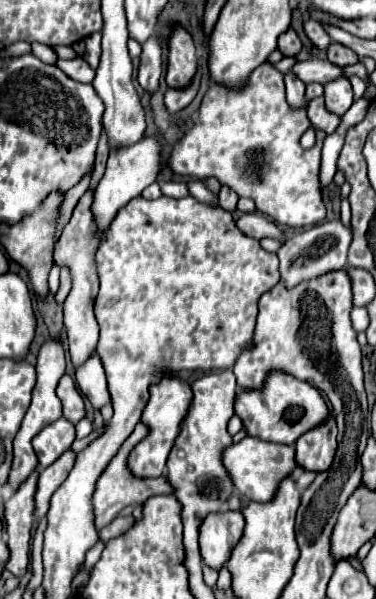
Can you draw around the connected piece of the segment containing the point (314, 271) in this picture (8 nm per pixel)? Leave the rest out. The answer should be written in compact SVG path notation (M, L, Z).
M339 220L323 222L323 224L317 224L309 230L305 230L305 232L295 234L277 252L281 282L285 284L285 288L293 288L305 280L313 280L327 272L345 268L349 244L351 244L351 228L343 228L343 224Z

